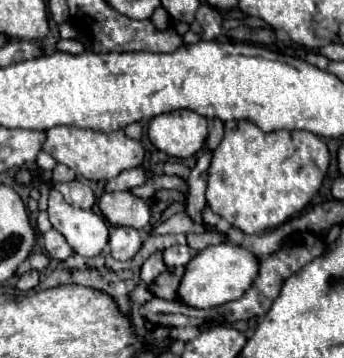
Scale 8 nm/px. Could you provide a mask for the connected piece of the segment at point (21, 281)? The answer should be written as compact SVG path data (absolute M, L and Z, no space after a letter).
M31 270L31 272L25 272L17 278L17 290L31 290L39 284L39 272L37 270Z

